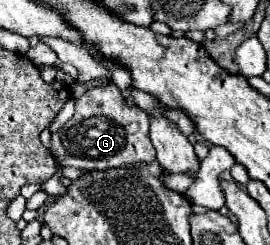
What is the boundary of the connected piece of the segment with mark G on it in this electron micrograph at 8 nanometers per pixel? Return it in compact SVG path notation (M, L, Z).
M102 85L86 91L76 99L74 117L62 125L50 139L50 153L62 167L74 167L82 171L110 169L122 165L134 165L140 161L154 161L156 151L148 137L148 115L138 105L126 105L126 97L114 85Z

